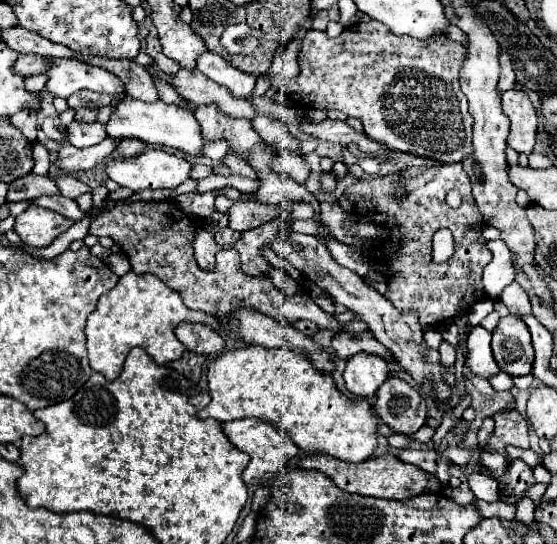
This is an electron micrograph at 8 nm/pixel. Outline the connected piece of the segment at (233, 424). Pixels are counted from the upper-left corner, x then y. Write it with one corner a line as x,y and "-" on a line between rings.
237,419
223,423
223,433
227,439
241,451
245,451
251,461
247,469
243,471
243,481
247,485
265,485
276,473
285,468
288,461
297,455
297,445
287,437
281,429
275,429
273,425
261,421
261,419

